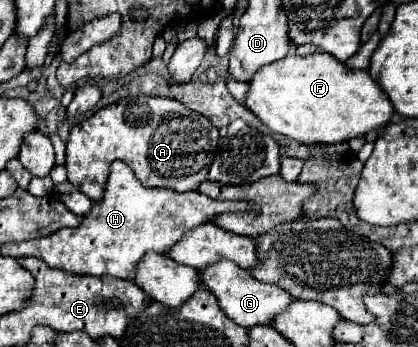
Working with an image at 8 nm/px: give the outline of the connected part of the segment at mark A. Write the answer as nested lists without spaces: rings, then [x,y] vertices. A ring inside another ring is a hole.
[[[127,96],[121,98],[115,104],[109,104],[101,110],[97,110],[93,116],[85,118],[77,128],[71,128],[67,148],[65,148],[65,168],[67,168],[67,180],[81,190],[85,196],[89,196],[93,202],[103,196],[107,170],[113,160],[123,160],[127,166],[133,168],[135,178],[145,188],[167,188],[175,192],[187,192],[193,190],[199,182],[207,180],[209,166],[215,158],[219,140],[219,130],[211,124],[209,118],[205,118],[199,112],[189,110],[185,104],[165,98],[165,96]]]

